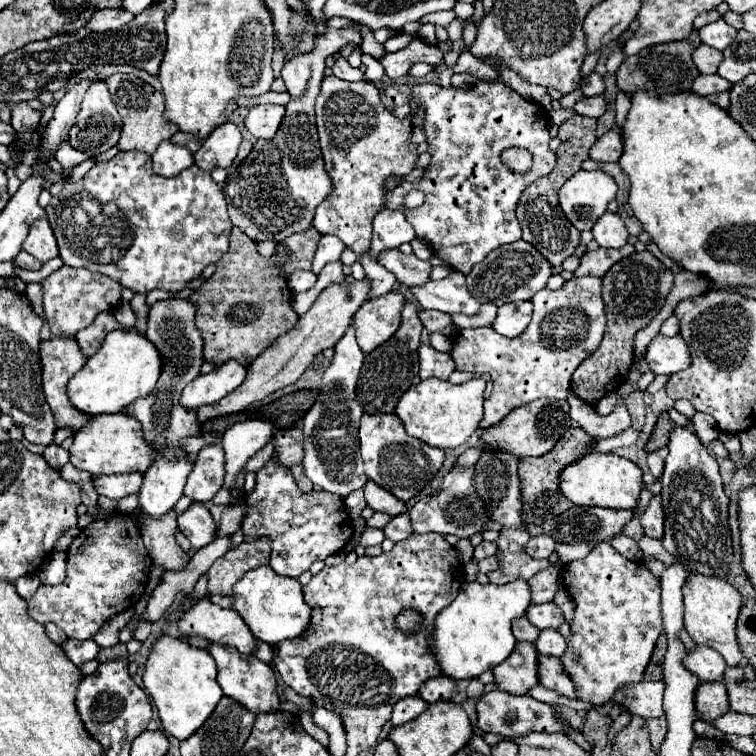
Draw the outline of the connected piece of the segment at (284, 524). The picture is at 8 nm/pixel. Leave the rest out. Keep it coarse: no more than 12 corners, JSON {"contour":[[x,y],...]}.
{"contour":[[274,460],[246,494],[244,538],[298,578],[354,534],[340,496],[300,492]]}

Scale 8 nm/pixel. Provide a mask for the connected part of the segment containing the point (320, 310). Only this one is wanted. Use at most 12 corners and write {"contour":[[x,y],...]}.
{"contour":[[368,278],[330,284],[198,420],[294,384],[368,300]]}

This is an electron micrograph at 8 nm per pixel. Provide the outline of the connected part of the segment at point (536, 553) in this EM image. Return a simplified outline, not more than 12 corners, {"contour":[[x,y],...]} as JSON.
{"contour":[[538,534],[526,542],[530,558],[548,558],[556,542]]}

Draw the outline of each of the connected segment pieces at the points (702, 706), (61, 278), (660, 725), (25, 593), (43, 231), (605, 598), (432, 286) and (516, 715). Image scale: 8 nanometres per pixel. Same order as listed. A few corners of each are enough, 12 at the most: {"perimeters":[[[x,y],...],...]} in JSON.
{"perimeters":[[[726,686],[696,690],[696,716],[714,722],[730,710]],[[62,266],[44,284],[54,336],[72,338],[122,301],[122,286]],[[648,718],[652,748],[658,752],[666,734],[666,718]],[[22,576],[14,582],[22,598],[38,590],[38,576]],[[46,220],[30,226],[22,248],[40,262],[58,256]],[[596,544],[564,566],[562,664],[602,706],[640,682],[662,634],[660,580]],[[464,274],[412,288],[422,308],[476,316]],[[492,690],[478,728],[510,740],[564,732],[568,724],[530,694]]]}

